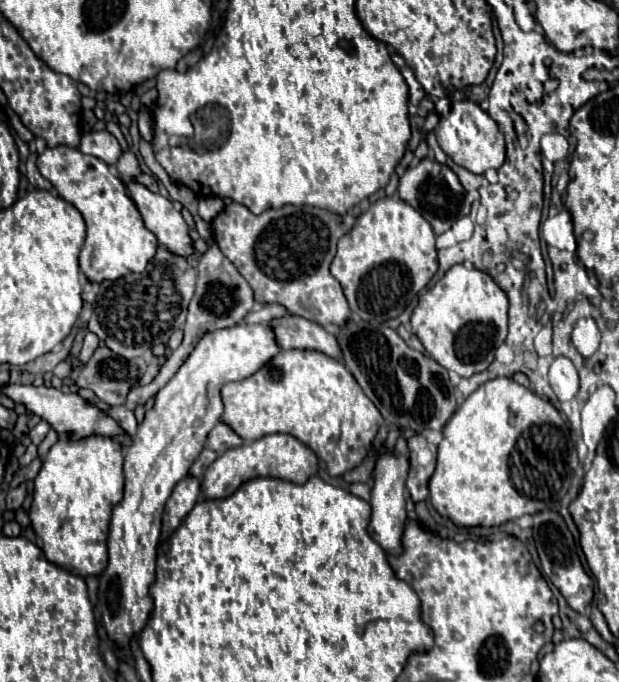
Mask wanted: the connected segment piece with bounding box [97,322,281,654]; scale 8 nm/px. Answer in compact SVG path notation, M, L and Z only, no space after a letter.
M237 324L233 328L223 328L215 332L207 332L189 358L183 362L179 372L161 388L155 396L155 404L147 410L143 422L133 436L133 444L125 452L125 496L113 508L111 526L109 526L109 564L105 572L99 576L99 612L103 626L111 640L121 646L121 654L129 654L129 638L141 632L149 620L153 600L149 596L149 586L155 580L155 560L157 560L157 544L161 536L161 516L167 498L171 496L175 484L189 474L191 464L203 450L209 430L221 420L223 402L221 402L221 388L225 382L243 380L255 374L261 366L265 366L275 354L279 354L279 346L275 342L275 334L269 324Z

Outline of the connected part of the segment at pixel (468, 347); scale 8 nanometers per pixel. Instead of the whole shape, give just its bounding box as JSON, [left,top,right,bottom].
[411,266,507,378]

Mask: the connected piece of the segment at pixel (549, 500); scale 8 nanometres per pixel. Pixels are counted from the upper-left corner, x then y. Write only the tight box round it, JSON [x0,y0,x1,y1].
[429,378,573,526]

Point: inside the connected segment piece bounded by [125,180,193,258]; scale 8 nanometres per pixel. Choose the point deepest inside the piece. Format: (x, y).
(160, 217)

